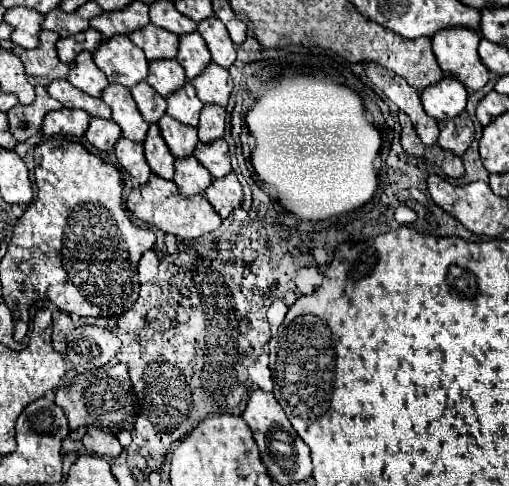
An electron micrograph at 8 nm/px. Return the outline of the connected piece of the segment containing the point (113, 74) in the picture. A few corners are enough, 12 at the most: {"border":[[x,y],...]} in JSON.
{"border":[[130,39],[104,41],[94,63],[110,83],[134,87],[148,61]]}

